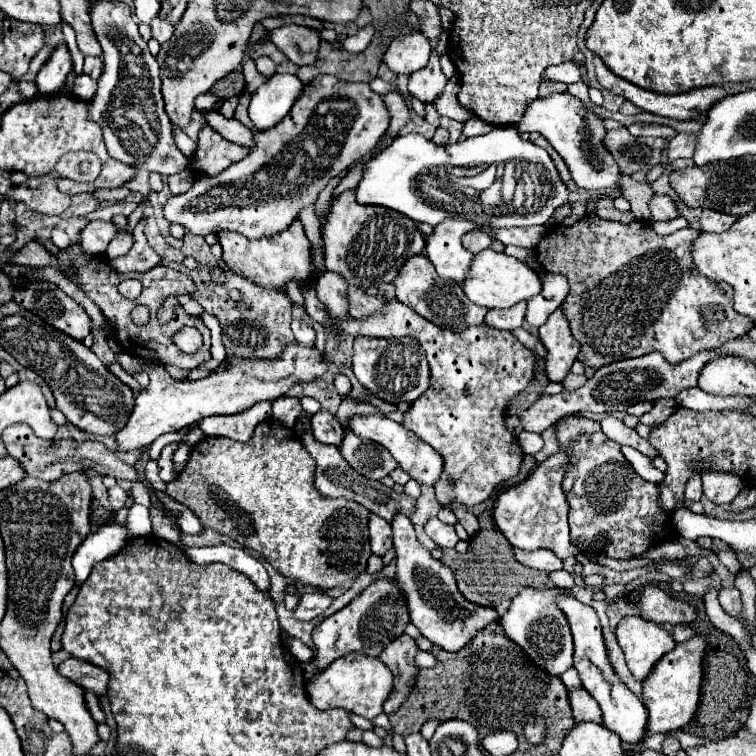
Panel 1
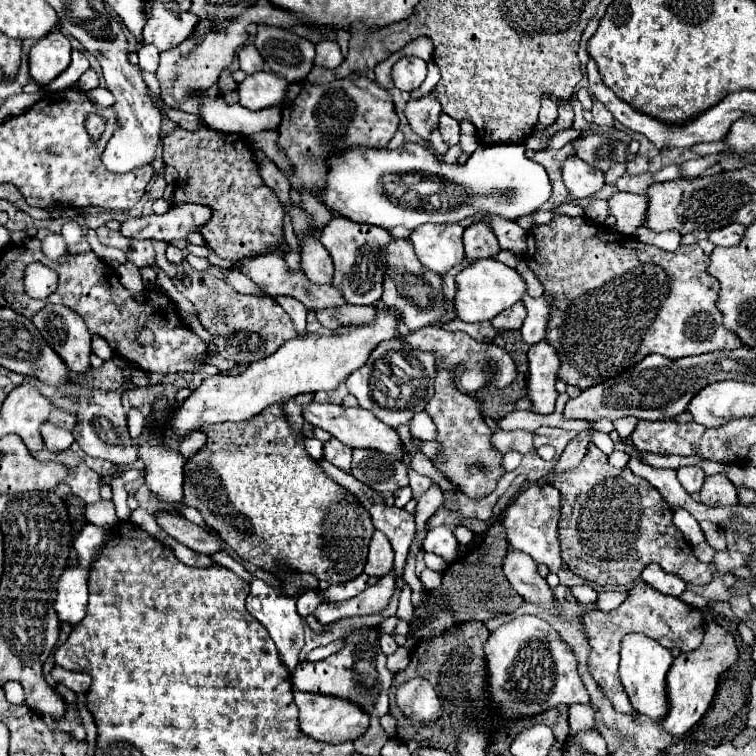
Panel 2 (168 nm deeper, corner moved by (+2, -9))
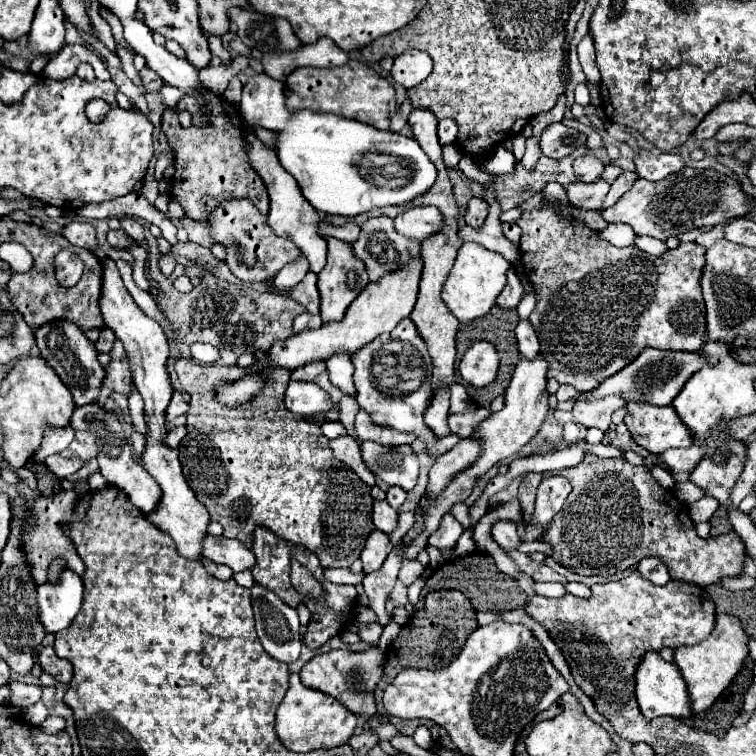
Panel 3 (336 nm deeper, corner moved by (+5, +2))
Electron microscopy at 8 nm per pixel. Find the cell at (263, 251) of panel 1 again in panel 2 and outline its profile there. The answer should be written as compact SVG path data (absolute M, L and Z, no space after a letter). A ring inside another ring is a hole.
M207 126L195 132L177 128L163 138L163 160L179 172L173 204L209 206L211 220L199 232L217 256L235 264L251 258L253 252L271 252L283 238L283 206L275 192L265 186L253 152L247 136L215 132Z

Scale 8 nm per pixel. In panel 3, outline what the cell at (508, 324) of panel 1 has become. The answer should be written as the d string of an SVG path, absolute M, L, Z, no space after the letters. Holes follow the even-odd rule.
M510 269L508 271L508 285L500 293L496 305L502 307L502 309L516 309L518 303L520 303L520 299L522 299L522 295L524 295L524 287L522 287L520 279L516 277L514 269Z

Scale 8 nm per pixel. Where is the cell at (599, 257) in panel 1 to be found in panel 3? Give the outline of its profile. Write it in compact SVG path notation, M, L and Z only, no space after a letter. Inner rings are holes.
M550 183L542 191L546 197L544 207L524 211L516 223L522 229L520 255L524 271L538 299L530 323L536 329L540 353L548 361L548 377L558 383L568 383L576 387L578 393L584 393L634 361L644 347L700 351L706 337L706 311L700 289L706 249L698 243L680 243L676 249L668 249L662 257L654 257L640 251L636 245L614 247L600 239L596 229L560 213L558 203L564 207L570 205L563 186Z

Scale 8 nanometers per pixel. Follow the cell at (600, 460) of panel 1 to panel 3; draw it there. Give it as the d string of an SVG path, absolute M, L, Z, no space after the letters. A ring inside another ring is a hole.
M588 453L576 467L528 473L520 483L518 495L524 519L532 515L538 483L550 475L562 475L572 483L566 507L544 535L544 541L554 547L552 557L566 569L580 575L614 575L630 569L644 557L658 557L668 567L672 579L700 587L712 585L724 575L734 577L742 571L746 549L734 531L700 539L688 517L686 505L680 503L674 493L662 489L646 467L634 467L626 459L600 459Z

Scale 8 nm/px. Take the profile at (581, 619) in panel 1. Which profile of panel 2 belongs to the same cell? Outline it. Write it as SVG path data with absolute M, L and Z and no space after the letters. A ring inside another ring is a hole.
M509 550L503 560L503 572L519 596L533 604L543 604L545 608L555 610L555 598L549 596L551 588L545 578L537 574L537 564L531 560L531 556Z

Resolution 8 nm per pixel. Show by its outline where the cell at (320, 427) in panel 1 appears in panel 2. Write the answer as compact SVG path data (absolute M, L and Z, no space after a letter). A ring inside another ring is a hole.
M331 438L329 442L325 442L325 460L335 464L337 468L341 468L343 472L351 472L351 458L353 458L353 448Z

